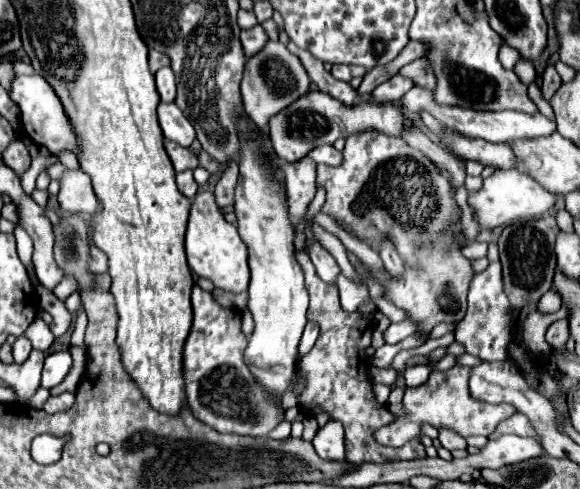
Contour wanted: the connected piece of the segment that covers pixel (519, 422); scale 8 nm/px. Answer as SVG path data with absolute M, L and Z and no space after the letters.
M516 413L516 415L512 415L512 419L506 419L504 423L500 423L500 427L488 439L496 439L496 437L500 437L504 433L514 433L514 435L520 435L520 437L532 437L538 443L542 443L540 441L540 435L532 427L530 419L526 415L522 415L522 413Z

